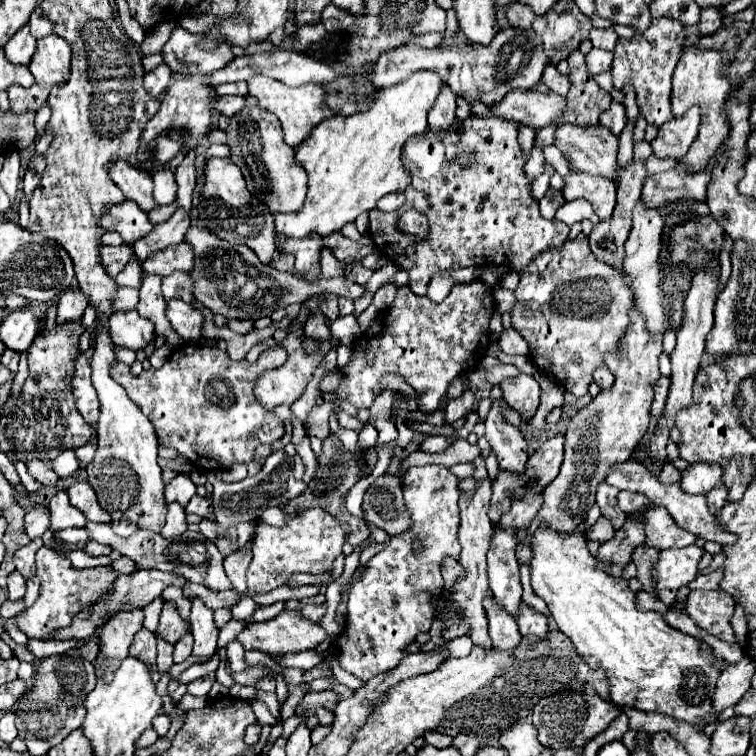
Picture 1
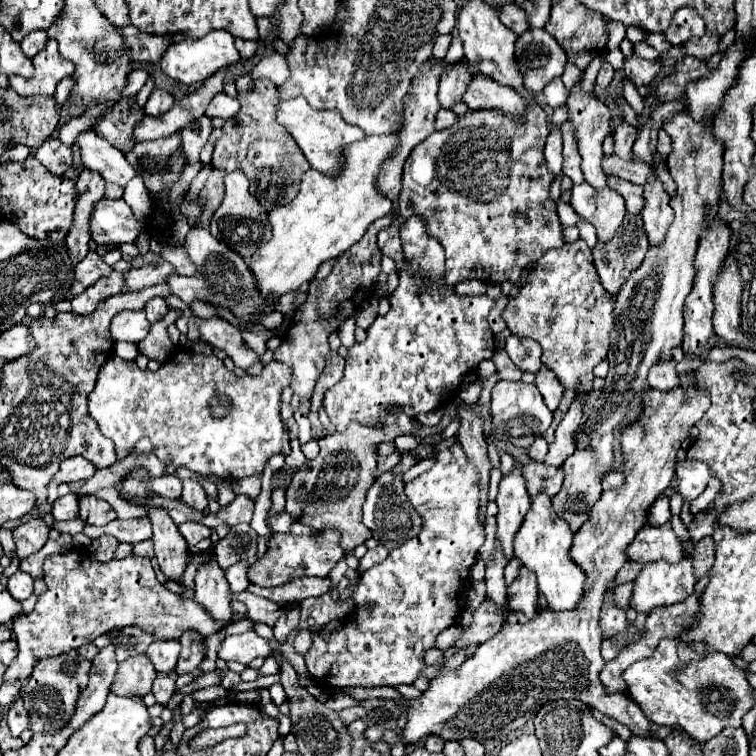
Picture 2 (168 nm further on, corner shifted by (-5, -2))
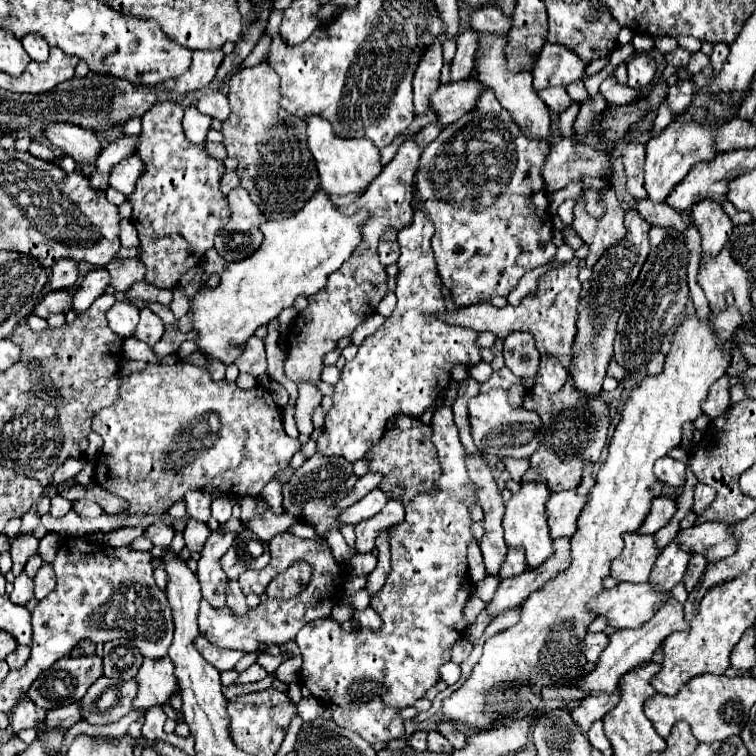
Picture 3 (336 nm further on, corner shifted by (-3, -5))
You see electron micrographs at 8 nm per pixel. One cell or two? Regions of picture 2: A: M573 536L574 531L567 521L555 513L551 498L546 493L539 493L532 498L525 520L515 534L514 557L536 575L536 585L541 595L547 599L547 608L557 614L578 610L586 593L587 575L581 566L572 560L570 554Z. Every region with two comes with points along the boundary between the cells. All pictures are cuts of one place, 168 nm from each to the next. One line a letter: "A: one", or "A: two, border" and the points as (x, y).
A: one

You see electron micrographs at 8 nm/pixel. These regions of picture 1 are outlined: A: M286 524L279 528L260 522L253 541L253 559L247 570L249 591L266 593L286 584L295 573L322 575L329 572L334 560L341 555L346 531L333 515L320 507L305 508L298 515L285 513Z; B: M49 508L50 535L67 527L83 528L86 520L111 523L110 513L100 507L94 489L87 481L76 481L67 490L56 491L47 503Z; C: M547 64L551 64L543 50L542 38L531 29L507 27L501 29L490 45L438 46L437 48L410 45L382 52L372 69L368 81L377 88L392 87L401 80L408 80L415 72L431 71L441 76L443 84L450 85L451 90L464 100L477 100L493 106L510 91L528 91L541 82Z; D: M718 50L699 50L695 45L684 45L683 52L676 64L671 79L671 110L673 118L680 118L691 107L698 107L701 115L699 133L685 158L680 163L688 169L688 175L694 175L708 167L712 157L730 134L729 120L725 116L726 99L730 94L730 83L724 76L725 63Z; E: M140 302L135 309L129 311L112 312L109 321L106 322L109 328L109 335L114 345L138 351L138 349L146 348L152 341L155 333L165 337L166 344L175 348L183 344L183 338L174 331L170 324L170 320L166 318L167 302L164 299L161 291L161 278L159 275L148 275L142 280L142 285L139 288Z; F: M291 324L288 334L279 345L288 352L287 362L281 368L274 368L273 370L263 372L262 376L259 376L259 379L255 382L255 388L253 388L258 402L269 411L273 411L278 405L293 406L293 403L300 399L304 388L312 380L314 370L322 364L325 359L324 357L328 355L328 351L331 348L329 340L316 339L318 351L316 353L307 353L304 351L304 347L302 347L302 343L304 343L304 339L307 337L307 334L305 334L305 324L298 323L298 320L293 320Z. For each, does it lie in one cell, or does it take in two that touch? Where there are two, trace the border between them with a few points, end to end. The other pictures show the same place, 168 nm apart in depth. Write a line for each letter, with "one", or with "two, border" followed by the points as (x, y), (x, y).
A: one
B: two, border (67, 490), (66, 493), (69, 501), (86, 519)
C: one
D: one
E: two, border (136, 308), (140, 315), (147, 318), (154, 325), (155, 332)
F: one

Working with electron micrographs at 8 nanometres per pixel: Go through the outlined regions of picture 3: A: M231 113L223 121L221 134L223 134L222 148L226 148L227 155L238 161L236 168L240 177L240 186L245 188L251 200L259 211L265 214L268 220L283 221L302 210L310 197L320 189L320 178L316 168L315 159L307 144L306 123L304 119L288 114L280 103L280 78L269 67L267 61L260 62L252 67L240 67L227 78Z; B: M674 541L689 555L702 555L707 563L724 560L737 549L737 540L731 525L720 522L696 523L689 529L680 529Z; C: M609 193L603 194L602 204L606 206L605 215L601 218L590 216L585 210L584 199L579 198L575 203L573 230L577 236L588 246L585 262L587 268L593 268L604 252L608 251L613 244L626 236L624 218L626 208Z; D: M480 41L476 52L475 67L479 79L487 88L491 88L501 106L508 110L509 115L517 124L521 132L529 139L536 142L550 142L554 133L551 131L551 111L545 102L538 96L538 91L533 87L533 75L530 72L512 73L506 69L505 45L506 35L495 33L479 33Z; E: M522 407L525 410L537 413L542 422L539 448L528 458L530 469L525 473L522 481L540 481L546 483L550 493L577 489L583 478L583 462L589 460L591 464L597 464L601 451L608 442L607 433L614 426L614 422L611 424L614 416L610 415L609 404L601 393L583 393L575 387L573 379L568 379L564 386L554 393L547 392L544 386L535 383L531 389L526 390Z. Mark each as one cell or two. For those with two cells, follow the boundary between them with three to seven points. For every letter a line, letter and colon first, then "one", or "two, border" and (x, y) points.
A: one
B: one
C: one
D: one
E: one

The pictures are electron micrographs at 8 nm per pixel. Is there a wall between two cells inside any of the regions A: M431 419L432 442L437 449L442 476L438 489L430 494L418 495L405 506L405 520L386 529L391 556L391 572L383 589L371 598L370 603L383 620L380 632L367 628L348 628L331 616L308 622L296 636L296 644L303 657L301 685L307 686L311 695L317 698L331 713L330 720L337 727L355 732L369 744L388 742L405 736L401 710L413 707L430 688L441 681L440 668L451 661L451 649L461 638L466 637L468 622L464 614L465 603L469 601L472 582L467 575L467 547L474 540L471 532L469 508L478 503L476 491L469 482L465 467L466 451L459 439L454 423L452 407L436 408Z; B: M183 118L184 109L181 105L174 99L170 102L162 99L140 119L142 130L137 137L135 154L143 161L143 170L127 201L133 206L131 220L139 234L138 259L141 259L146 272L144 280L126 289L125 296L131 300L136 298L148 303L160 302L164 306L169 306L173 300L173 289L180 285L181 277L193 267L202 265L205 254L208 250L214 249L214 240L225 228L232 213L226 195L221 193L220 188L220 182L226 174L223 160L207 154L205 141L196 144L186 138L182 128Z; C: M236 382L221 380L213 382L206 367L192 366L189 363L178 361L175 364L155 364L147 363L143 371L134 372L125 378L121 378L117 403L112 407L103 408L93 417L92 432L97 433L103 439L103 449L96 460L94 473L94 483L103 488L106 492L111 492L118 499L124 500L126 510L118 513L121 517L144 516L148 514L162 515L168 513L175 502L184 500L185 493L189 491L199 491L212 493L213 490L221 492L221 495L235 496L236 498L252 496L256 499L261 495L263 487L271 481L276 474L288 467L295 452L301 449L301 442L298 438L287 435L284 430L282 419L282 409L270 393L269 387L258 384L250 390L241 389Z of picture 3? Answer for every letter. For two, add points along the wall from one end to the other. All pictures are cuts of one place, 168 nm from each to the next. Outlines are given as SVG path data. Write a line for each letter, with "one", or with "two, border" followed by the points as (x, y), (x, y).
A: one
B: two, border (144, 278), (146, 282), (151, 283), (155, 287), (165, 290), (172, 289)
C: one

